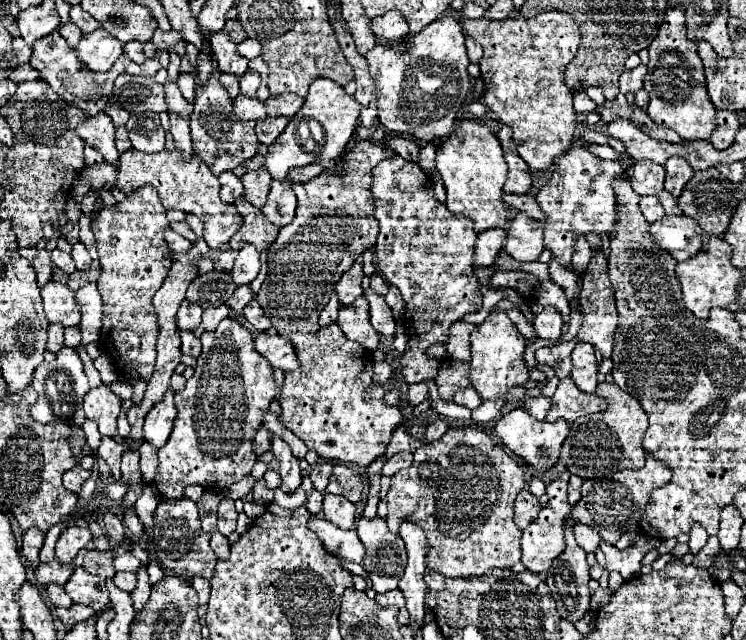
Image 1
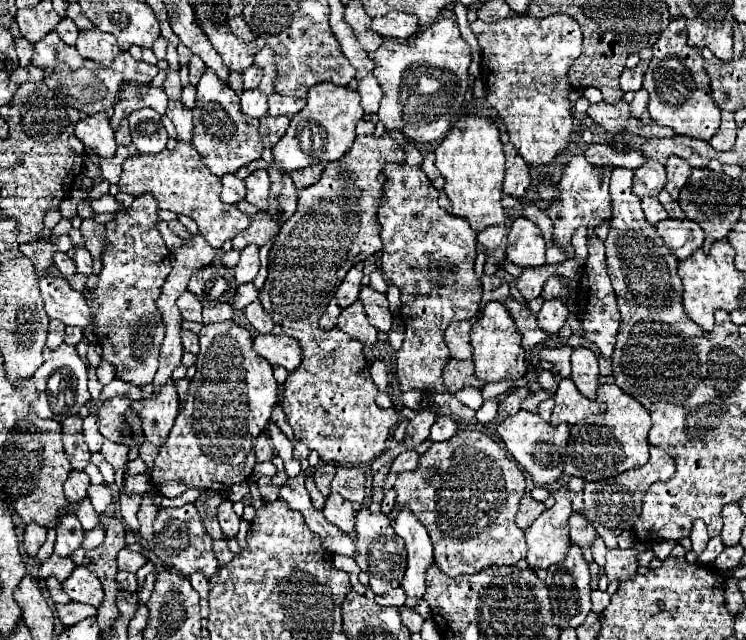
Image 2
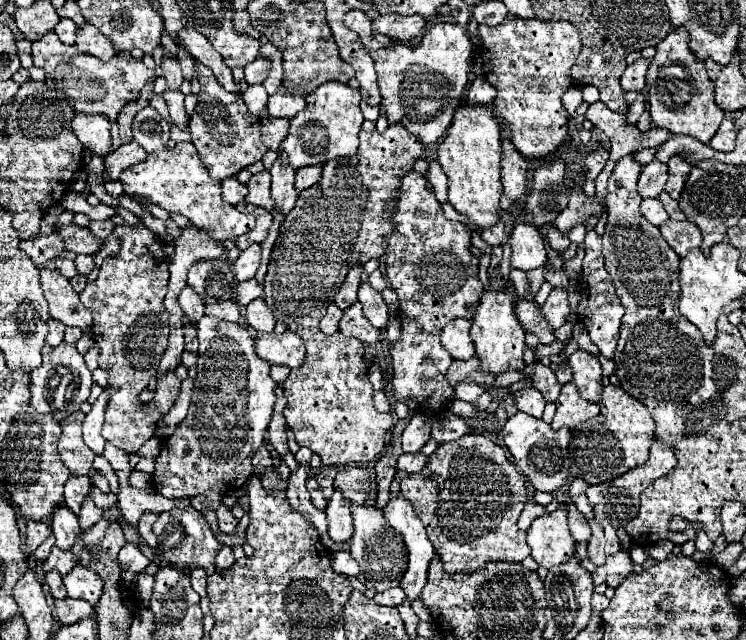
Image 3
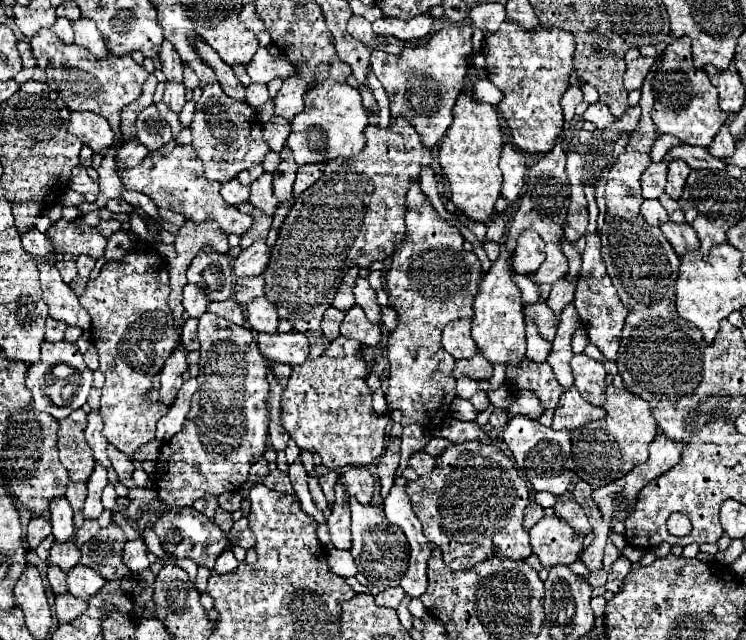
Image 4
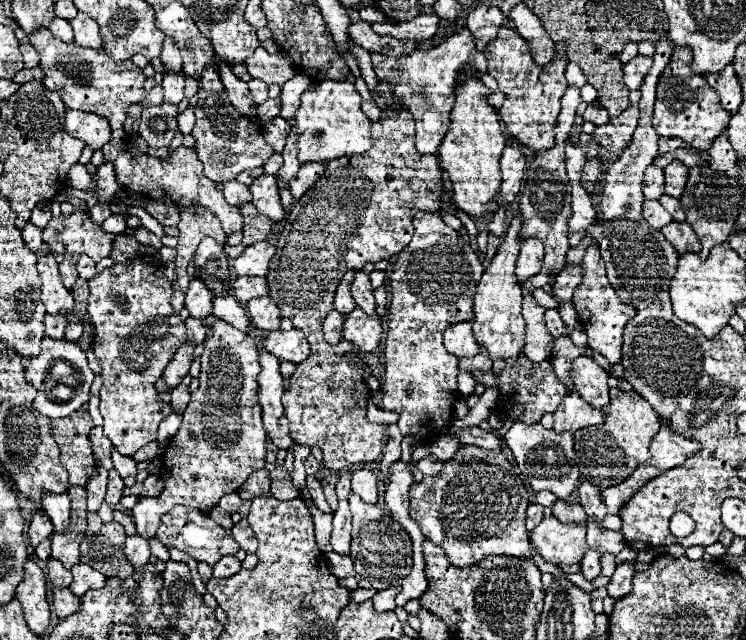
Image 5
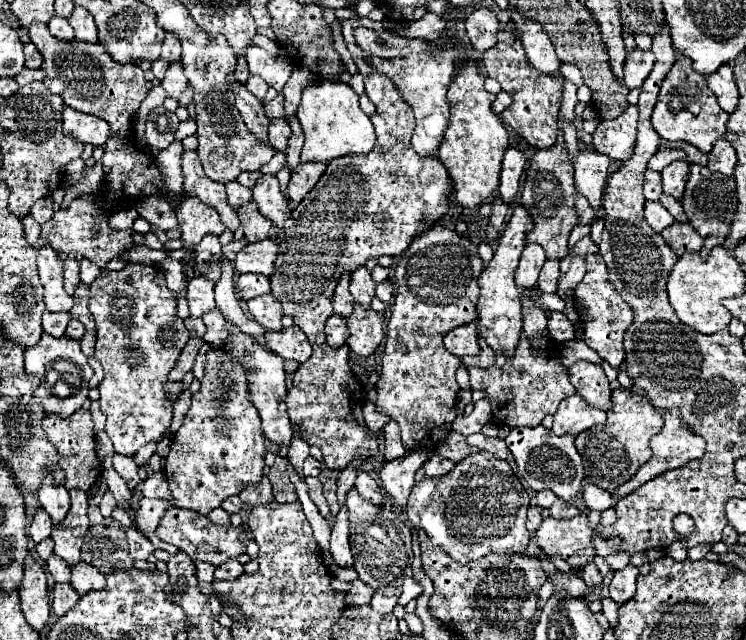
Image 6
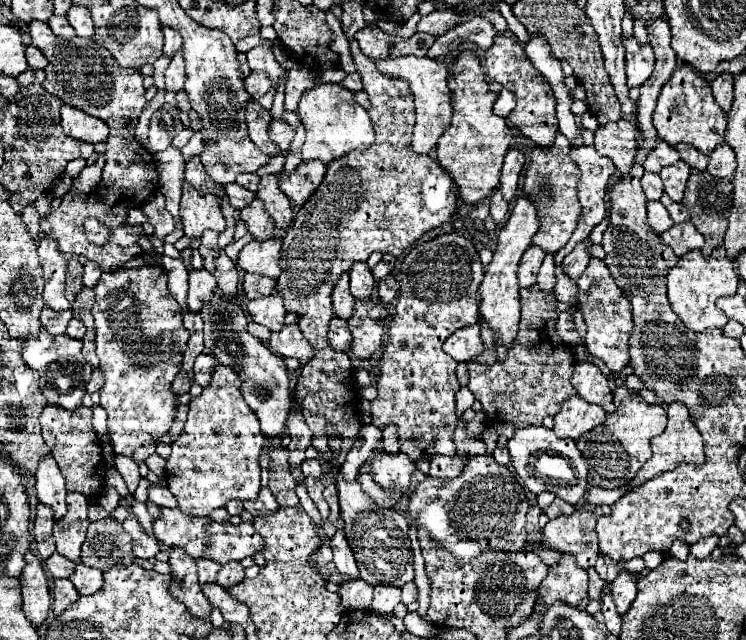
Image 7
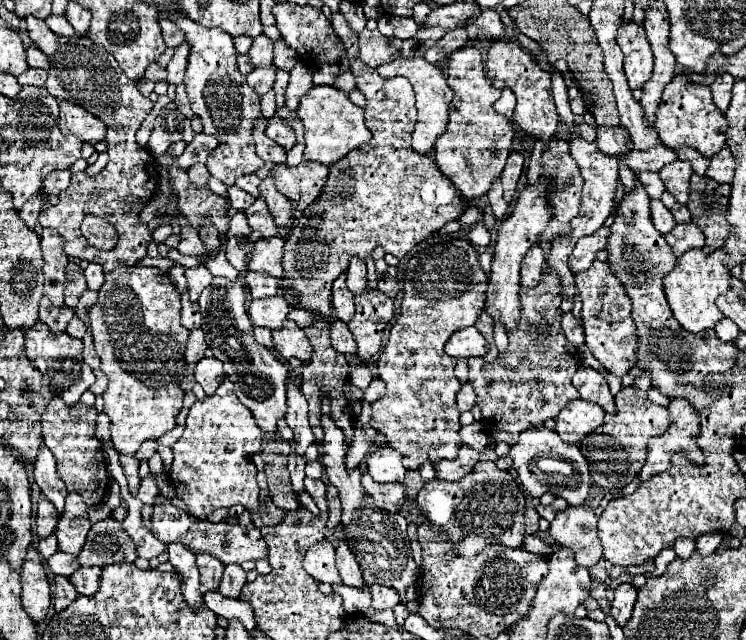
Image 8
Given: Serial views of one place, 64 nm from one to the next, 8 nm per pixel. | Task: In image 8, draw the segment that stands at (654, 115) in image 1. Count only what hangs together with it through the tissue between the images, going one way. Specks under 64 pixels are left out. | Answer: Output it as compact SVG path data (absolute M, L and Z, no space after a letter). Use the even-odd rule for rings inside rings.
M680 72L664 88L660 106L656 110L654 126L658 130L660 140L668 148L676 150L680 146L690 146L690 148L696 148L700 154L710 158L724 146L724 136L726 136L728 122L726 122L726 116L716 108L710 88L690 82L688 74Z

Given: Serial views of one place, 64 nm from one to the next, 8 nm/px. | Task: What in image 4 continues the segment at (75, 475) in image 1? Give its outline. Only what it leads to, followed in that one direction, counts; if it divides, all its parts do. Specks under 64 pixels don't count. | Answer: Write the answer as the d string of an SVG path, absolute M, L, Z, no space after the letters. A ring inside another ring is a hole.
M70 482L66 488L66 500L70 502L70 506L74 510L76 528L80 528L84 522L84 514L82 514L84 498L86 498L86 482Z

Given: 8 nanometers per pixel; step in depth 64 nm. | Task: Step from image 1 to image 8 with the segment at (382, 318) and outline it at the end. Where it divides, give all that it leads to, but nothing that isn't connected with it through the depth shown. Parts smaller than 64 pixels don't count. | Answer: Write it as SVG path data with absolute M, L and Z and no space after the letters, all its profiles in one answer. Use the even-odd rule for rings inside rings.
M358 258L350 260L350 266L346 270L346 284L350 288L350 292L356 296L360 292L366 292L368 288L368 278L366 278L366 264Z

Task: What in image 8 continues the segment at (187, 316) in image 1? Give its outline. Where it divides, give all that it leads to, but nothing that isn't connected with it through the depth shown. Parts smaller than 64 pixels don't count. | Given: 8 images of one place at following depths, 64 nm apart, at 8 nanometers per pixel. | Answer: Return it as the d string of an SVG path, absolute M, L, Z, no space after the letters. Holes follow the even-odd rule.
M206 266L188 268L188 270L186 270L188 294L190 294L190 300L192 300L192 302L198 302L202 290L208 288L208 286L212 286L212 278L214 278L214 276L212 276Z

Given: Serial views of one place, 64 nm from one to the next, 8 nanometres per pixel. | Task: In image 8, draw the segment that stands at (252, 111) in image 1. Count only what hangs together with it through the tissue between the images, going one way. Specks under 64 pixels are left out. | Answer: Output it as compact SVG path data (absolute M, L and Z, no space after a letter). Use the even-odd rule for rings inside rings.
M276 66L272 68L254 68L248 76L246 76L246 82L252 90L256 90L258 96L266 94L268 90L272 90L272 84L274 84L274 72L276 72Z

